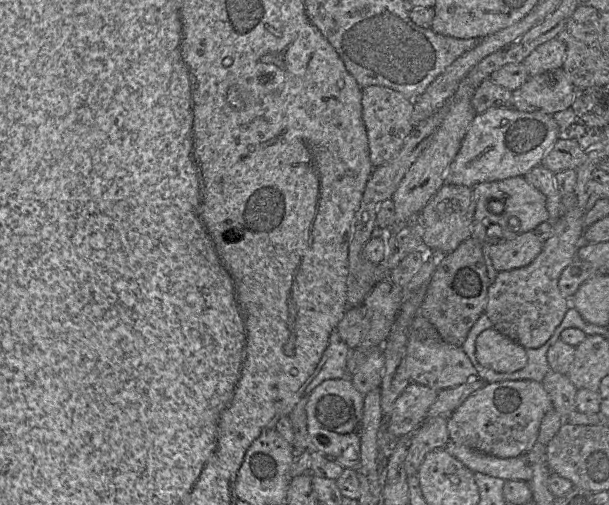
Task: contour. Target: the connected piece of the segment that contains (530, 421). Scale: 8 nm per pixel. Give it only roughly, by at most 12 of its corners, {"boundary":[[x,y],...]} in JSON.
{"boundary":[[542,382],[485,383],[448,416],[449,441],[525,454],[554,408]]}

